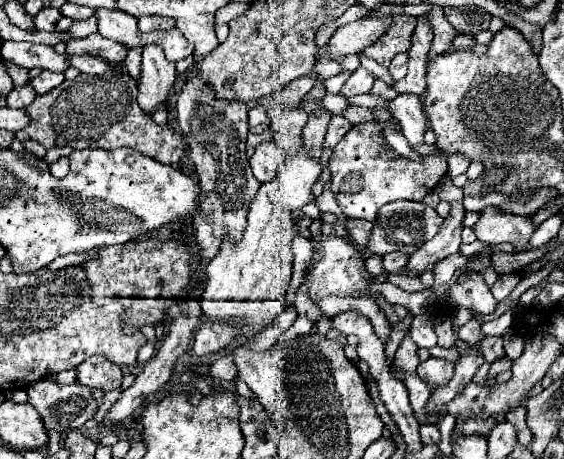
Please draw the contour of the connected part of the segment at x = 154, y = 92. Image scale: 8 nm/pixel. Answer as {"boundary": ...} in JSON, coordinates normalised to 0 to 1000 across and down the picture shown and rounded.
{"boundary":[[[259,98],[252,115],[248,168],[245,168],[245,229],[262,251],[291,233],[312,176],[312,146],[291,124],[291,111],[277,98]]]}

